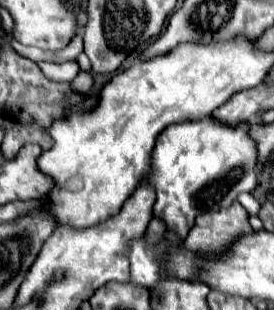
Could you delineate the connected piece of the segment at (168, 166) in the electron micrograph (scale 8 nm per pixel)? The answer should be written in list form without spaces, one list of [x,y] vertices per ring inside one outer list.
[[[208,116],[200,120],[186,120],[170,124],[156,140],[152,154],[152,174],[148,184],[156,188],[154,216],[164,218],[166,226],[178,236],[186,236],[194,226],[194,218],[204,212],[218,212],[224,202],[230,206],[238,194],[256,188],[258,150],[250,138],[250,124],[236,126]]]

